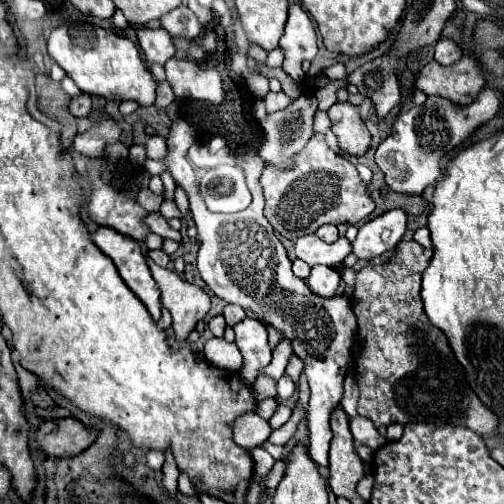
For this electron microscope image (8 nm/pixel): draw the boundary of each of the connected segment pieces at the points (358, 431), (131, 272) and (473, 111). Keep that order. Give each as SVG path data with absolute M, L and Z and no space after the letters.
M357 415L357 417L349 419L349 425L351 425L351 433L353 433L357 443L363 443L363 445L367 445L367 447L371 447L375 451L387 443L387 439L379 435L375 425L371 421L367 421L367 417Z
M99 227L93 233L93 243L113 259L127 287L143 301L155 321L161 319L161 291L149 273L141 255L141 247L131 237L125 237L109 227Z
M485 87L481 91L481 99L475 99L471 105L455 105L439 95L429 95L423 105L413 105L407 111L401 111L393 121L391 135L375 153L375 163L385 173L385 183L397 193L421 195L441 177L441 157L467 139L479 125L489 121L499 111L501 103L501 95Z

